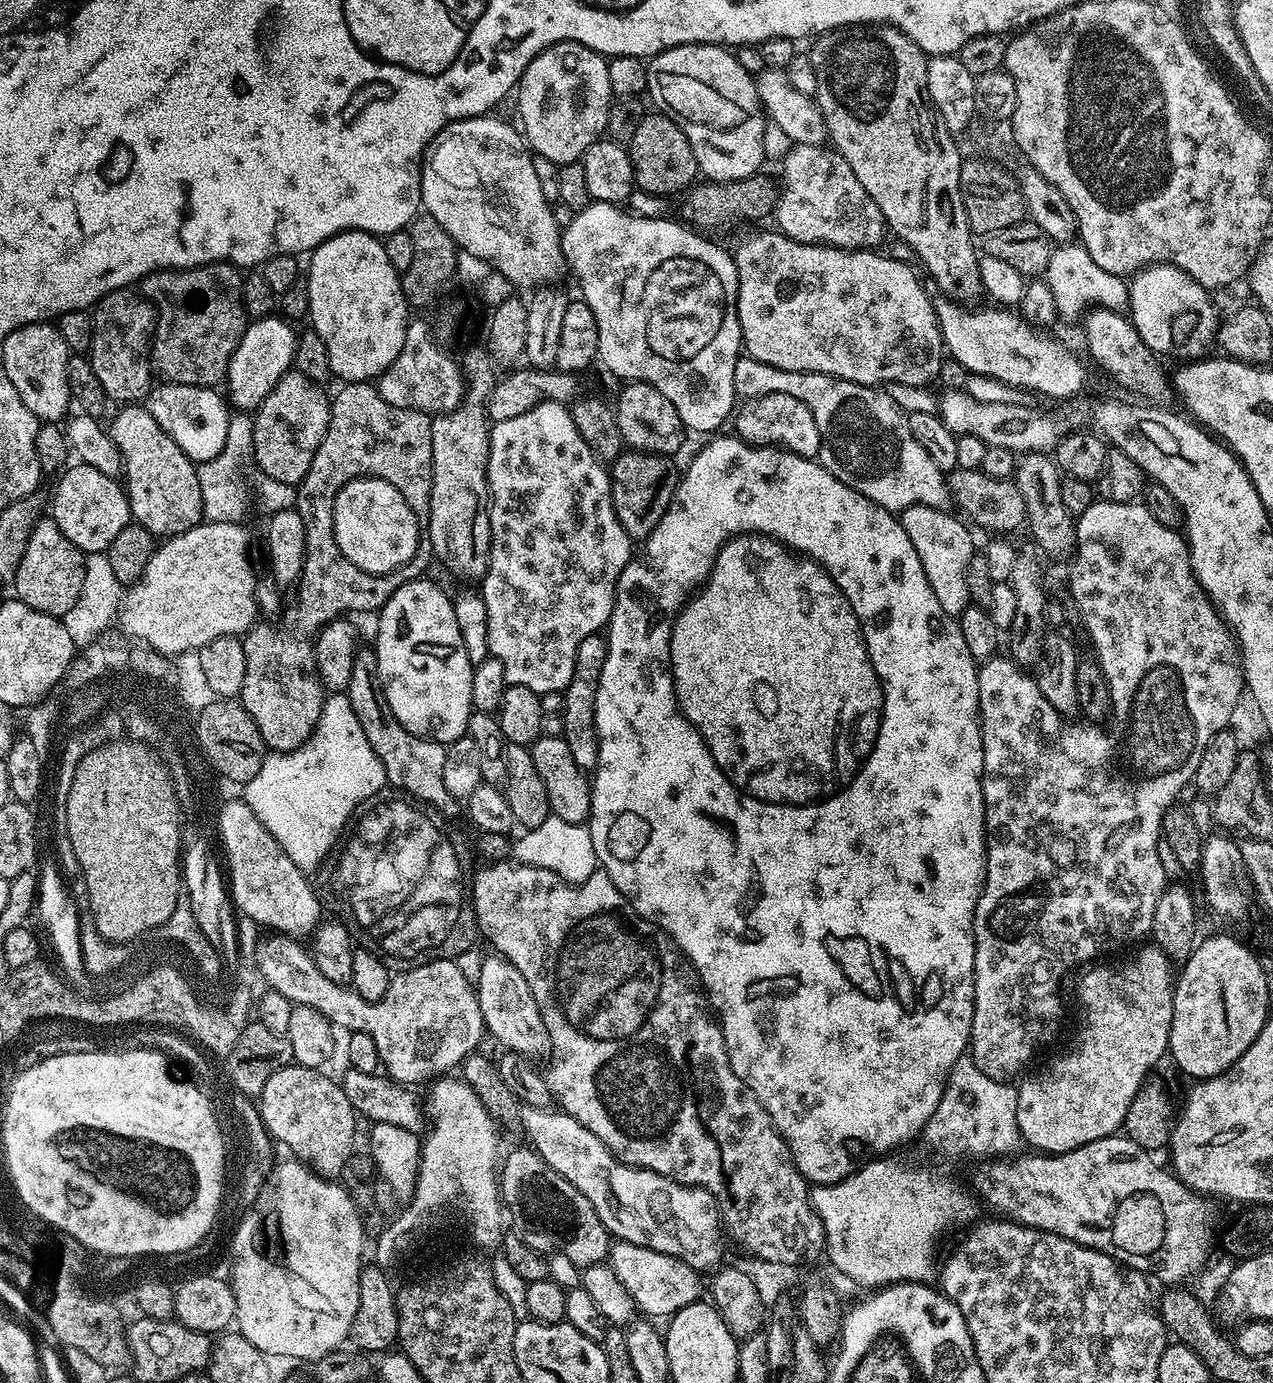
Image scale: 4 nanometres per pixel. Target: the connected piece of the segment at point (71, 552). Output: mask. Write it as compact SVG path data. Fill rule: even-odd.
M45 518L34 526L34 534L30 534L30 542L26 546L26 554L22 554L22 562L16 571L14 581L15 599L39 612L45 612L57 618L64 617L66 612L79 600L82 592L85 553L58 530L51 518Z

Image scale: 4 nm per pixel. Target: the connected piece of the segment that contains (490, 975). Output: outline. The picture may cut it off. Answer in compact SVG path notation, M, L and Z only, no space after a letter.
M499 954L484 958L481 962L481 976L477 978L474 987L487 1035L492 1035L501 1044L501 1049L529 1058L549 1055L548 1031L546 1022L542 1022L538 1002L534 1002L534 994L530 994L526 978L518 974L512 963Z

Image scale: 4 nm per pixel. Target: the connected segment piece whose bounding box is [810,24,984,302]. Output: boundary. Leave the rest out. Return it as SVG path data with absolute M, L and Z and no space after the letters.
M890 24L837 28L835 32L825 32L823 36L815 37L813 44L816 45L810 49L810 55L812 57L812 65L814 66L814 74L818 74L818 90L814 99L816 105L820 107L820 113L828 131L828 140L831 147L840 152L842 158L846 158L846 162L850 162L850 170L854 170L854 178L858 178L858 182L862 182L862 187L865 188L866 194L870 194L870 198L874 198L878 210L882 210L887 231L891 235L893 232L902 243L909 244L916 251L917 258L924 263L924 268L932 275L933 282L940 287L939 291L947 296L948 299L957 302L970 302L968 300L978 299L979 296L982 296L984 287L982 286L982 274L980 273L978 248L976 252L975 246L972 245L974 233L968 224L966 210L962 202L962 194L960 193L962 155L960 156L960 148L956 145L959 144L957 137L952 136L950 130L946 130L946 122L938 119L936 107L932 105L932 99L926 86L926 70L928 69L929 57L909 36L902 34Z

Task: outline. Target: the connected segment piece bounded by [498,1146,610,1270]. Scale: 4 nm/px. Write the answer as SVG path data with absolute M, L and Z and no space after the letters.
M531 1147L516 1148L508 1157L505 1155L502 1160L502 1167L498 1172L500 1181L500 1195L503 1203L512 1207L512 1212L516 1215L515 1231L519 1232L529 1246L536 1252L553 1254L561 1252L572 1264L577 1264L580 1270L605 1263L610 1256L610 1233L602 1220L595 1213L594 1206L582 1194L566 1180L562 1174L558 1174L540 1157L539 1153Z

